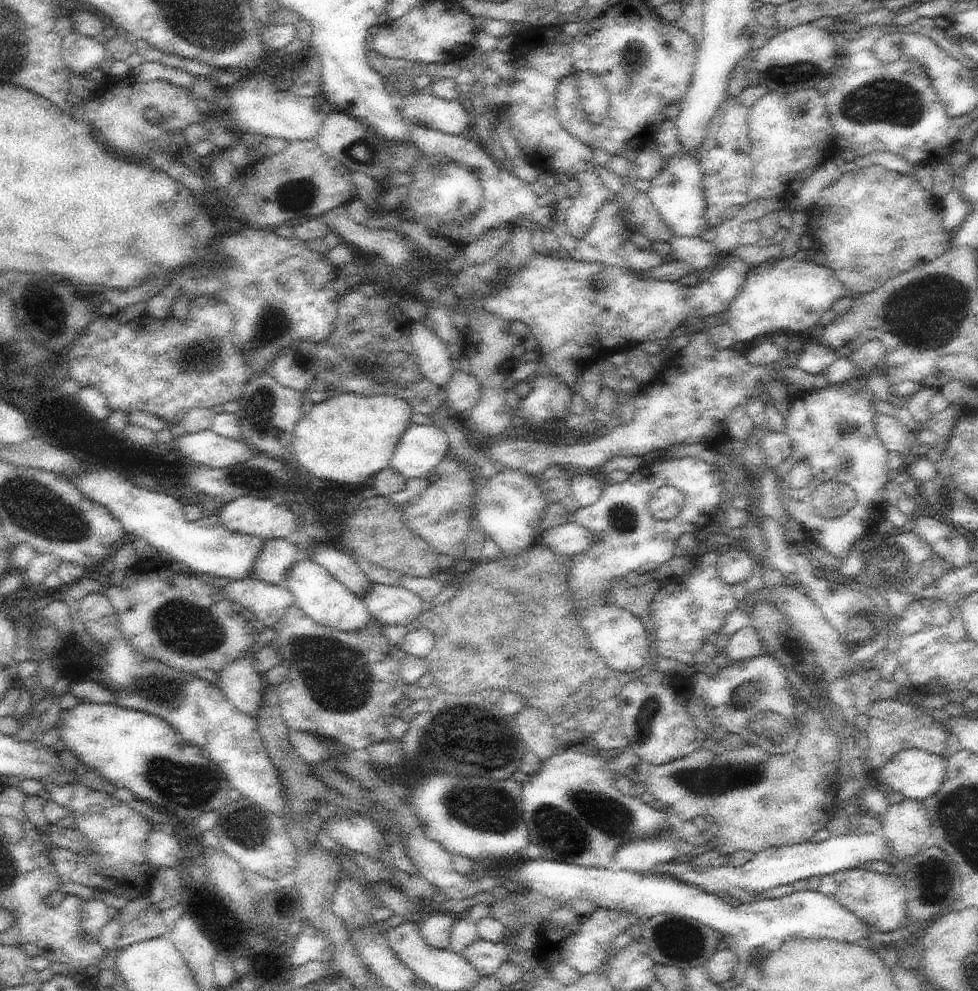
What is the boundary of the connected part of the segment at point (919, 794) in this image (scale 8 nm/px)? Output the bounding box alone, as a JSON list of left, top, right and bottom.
[875,749,948,801]

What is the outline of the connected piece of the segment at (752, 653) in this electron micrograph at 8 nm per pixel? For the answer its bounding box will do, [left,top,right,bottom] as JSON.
[723,625,768,661]

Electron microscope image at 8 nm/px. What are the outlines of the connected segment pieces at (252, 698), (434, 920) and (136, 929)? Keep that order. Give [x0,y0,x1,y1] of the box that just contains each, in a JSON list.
[[218,656,263,715],[420,912,457,950],[115,904,168,952]]

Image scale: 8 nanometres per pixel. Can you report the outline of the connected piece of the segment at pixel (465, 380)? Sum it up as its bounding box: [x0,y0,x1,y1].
[444,370,481,415]

